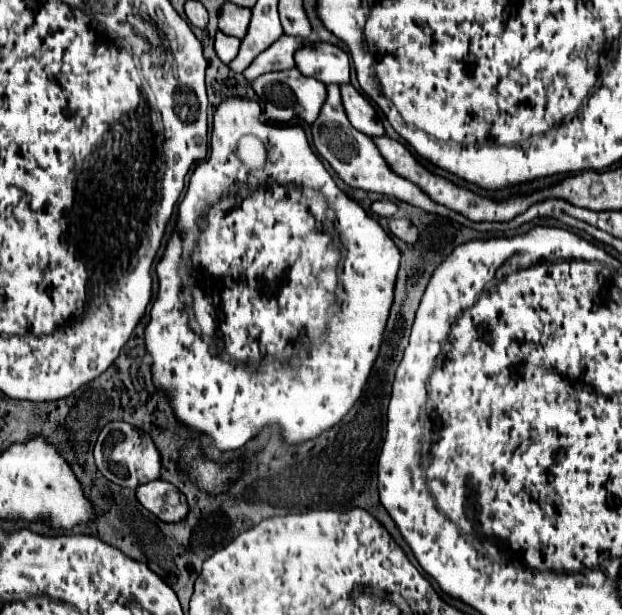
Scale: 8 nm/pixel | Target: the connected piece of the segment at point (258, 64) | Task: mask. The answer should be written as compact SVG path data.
M281 36L279 40L275 40L265 52L261 52L251 64L249 68L243 70L243 76L251 82L261 74L273 72L273 70L289 70L295 66L293 62L293 54L299 46L299 40L293 36Z

